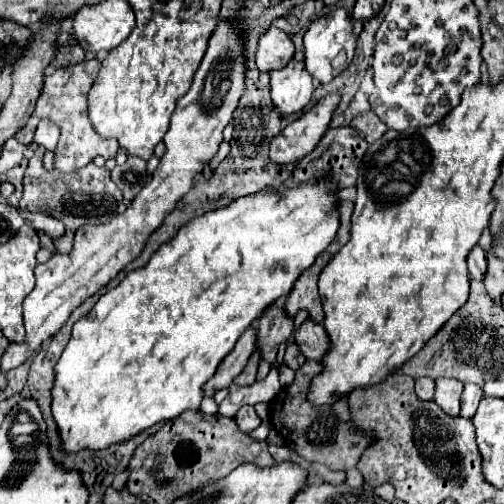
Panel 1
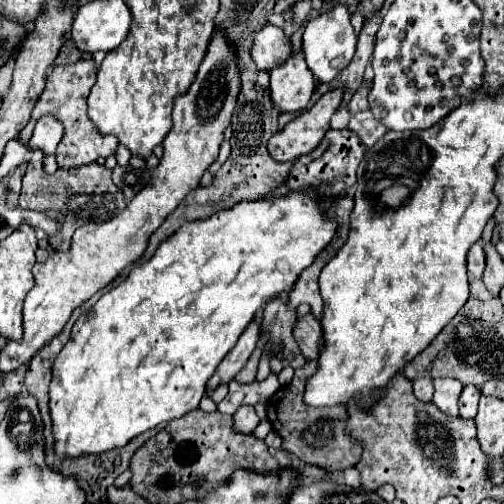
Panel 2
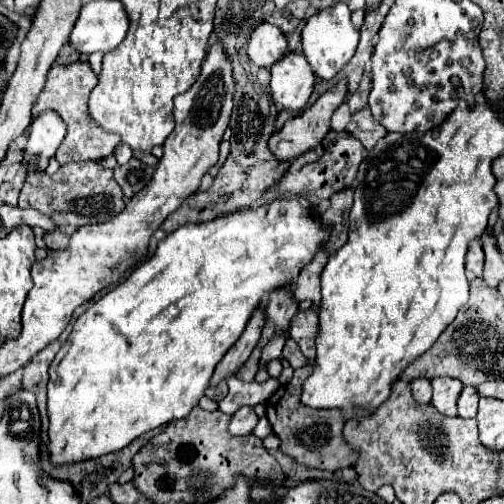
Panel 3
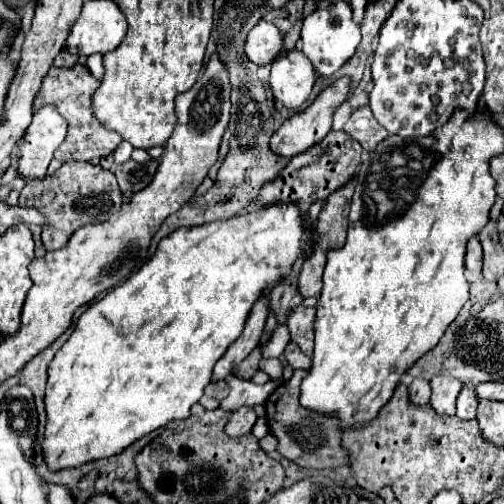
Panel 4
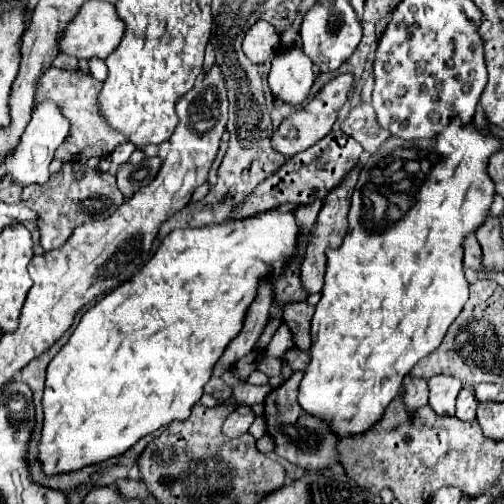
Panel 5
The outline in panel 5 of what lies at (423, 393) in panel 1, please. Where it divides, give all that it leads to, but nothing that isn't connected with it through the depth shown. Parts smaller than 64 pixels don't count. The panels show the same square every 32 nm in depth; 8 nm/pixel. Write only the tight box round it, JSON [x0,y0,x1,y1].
[404,378,428,412]

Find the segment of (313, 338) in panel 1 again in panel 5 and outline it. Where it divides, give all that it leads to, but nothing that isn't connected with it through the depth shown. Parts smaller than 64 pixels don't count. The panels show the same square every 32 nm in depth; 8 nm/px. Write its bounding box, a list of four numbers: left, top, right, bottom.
[282,302,314,352]

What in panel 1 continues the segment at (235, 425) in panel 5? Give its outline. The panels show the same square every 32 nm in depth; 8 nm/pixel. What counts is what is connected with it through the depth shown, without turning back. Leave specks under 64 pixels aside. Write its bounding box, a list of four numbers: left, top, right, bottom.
[236,406,260,432]

